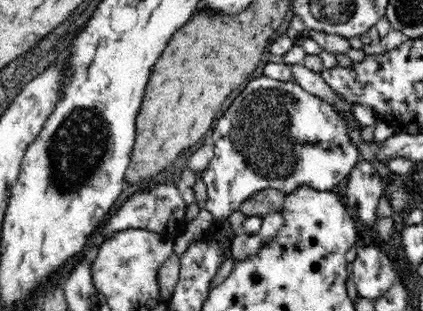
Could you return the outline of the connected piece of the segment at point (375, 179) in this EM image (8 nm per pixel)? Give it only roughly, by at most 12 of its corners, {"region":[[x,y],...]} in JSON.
{"region":[[358,162],[344,198],[357,222],[374,228],[382,194],[380,173]]}

